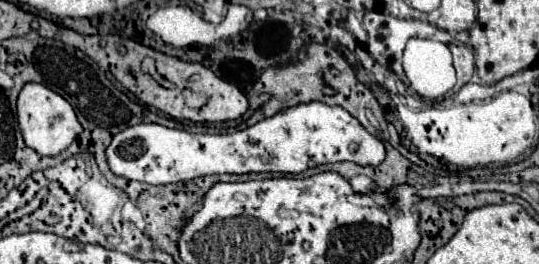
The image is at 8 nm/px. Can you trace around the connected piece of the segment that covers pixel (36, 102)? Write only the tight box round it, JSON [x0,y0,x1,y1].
[17,84,83,156]

